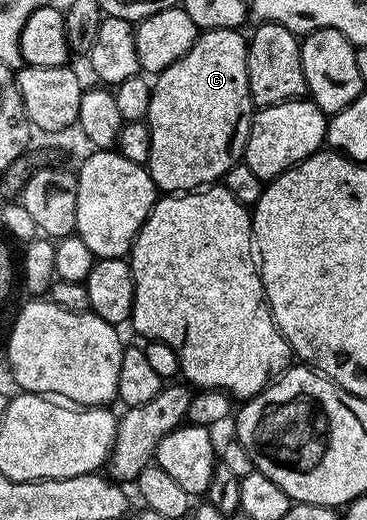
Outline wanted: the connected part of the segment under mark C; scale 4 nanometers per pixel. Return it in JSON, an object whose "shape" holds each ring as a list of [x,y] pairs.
{"shape":[[[208,28],[199,35],[197,42],[192,46],[192,50],[188,50],[188,54],[184,54],[184,58],[180,58],[176,62],[172,62],[172,66],[168,66],[168,70],[157,73],[156,79],[153,81],[150,93],[152,94],[152,102],[148,102],[148,114],[146,115],[146,125],[150,128],[152,134],[152,154],[150,155],[150,177],[152,182],[157,186],[159,193],[162,194],[181,194],[183,192],[192,192],[201,190],[207,186],[214,186],[221,181],[223,176],[228,174],[228,170],[232,170],[232,166],[236,166],[246,155],[246,143],[248,142],[248,130],[250,123],[256,111],[254,99],[250,96],[250,87],[248,86],[248,40],[245,35],[236,28]]]}

